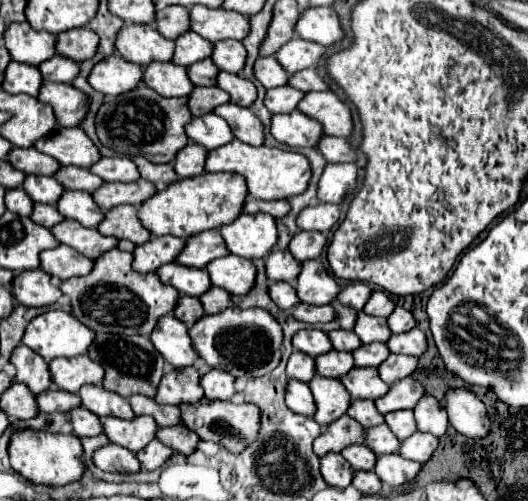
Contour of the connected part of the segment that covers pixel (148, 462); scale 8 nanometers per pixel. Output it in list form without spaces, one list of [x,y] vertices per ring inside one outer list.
[[[152,440],[152,442],[150,442],[142,452],[138,452],[136,456],[138,456],[138,460],[142,462],[142,466],[144,466],[146,470],[158,470],[158,468],[162,468],[162,464],[164,464],[172,454],[174,454],[172,448],[164,446],[160,440]]]

